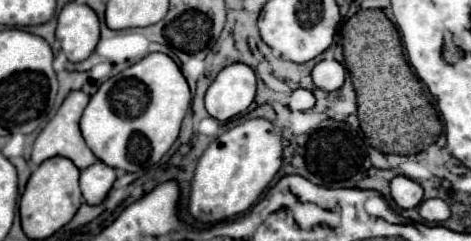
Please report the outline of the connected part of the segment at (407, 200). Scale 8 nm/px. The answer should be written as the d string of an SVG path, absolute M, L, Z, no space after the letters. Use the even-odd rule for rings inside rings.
M395 177L391 181L391 197L401 209L413 209L423 199L423 189L419 183L407 179L407 177Z

